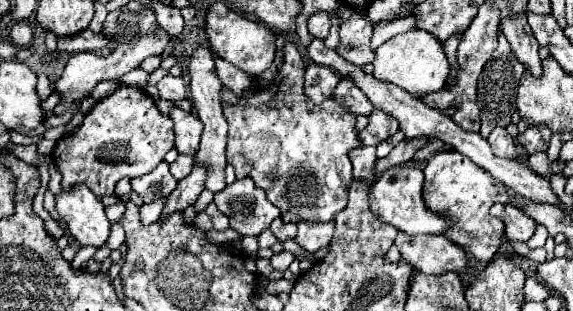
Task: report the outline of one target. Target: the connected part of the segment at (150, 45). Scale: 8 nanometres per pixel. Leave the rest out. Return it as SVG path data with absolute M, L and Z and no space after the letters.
M157 30L155 34L139 34L139 36L133 38L131 42L115 46L113 52L111 52L111 56L107 56L107 58L97 56L97 54L93 54L93 52L73 54L73 56L69 58L69 62L67 62L67 66L65 66L63 74L61 74L61 78L59 78L57 84L55 84L55 92L61 96L59 106L55 106L55 114L63 114L63 112L67 112L71 106L83 102L99 82L103 82L103 80L117 80L119 76L123 76L123 74L127 74L129 70L137 68L147 56L163 54L165 48L167 48L167 44L169 44L169 36L167 36L165 32L161 32L161 30Z

